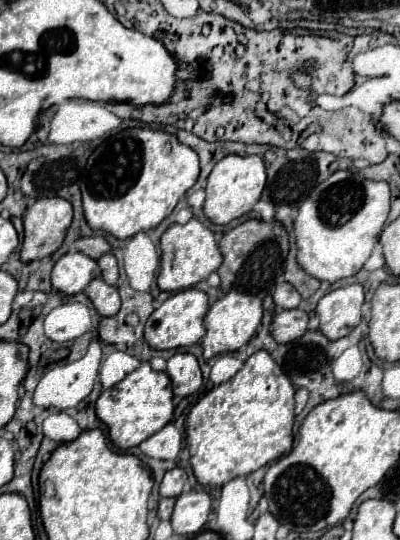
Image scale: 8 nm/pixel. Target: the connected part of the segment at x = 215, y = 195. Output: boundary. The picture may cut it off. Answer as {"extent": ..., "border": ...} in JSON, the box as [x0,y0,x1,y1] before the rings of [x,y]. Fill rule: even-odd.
{"extent":[204,155,266,225],"border":[[[226,155],[222,161],[218,161],[208,175],[206,185],[206,201],[204,201],[204,215],[218,225],[226,225],[244,213],[252,211],[256,201],[262,195],[262,189],[266,185],[266,167],[262,157],[258,155]]]}

